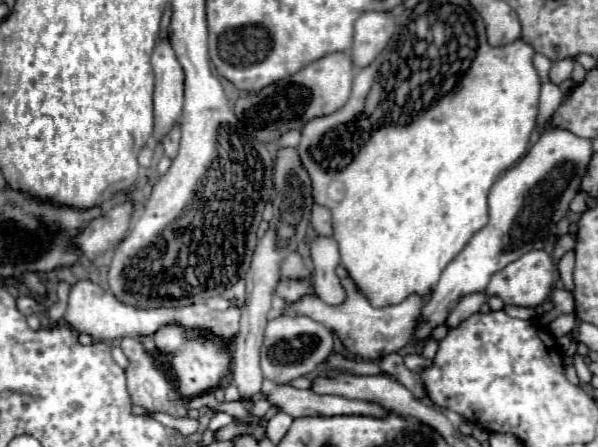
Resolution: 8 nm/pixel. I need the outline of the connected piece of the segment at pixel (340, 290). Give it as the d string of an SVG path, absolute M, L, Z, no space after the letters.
M328 237L314 239L310 253L314 261L314 287L318 297L328 305L342 305L346 301L346 289L334 273L340 261L336 241Z

